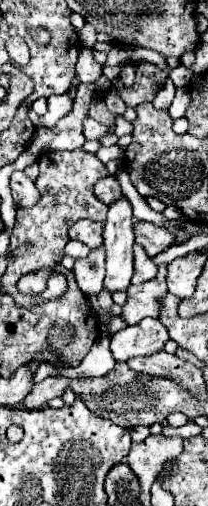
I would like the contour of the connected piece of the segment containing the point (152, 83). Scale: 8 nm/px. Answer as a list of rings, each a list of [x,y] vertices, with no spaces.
[[[139,63],[135,83],[131,87],[125,87],[123,91],[119,91],[119,97],[129,107],[137,107],[143,101],[153,101],[153,97],[157,95],[157,87],[163,81],[167,81],[167,71],[159,69],[153,63]]]

